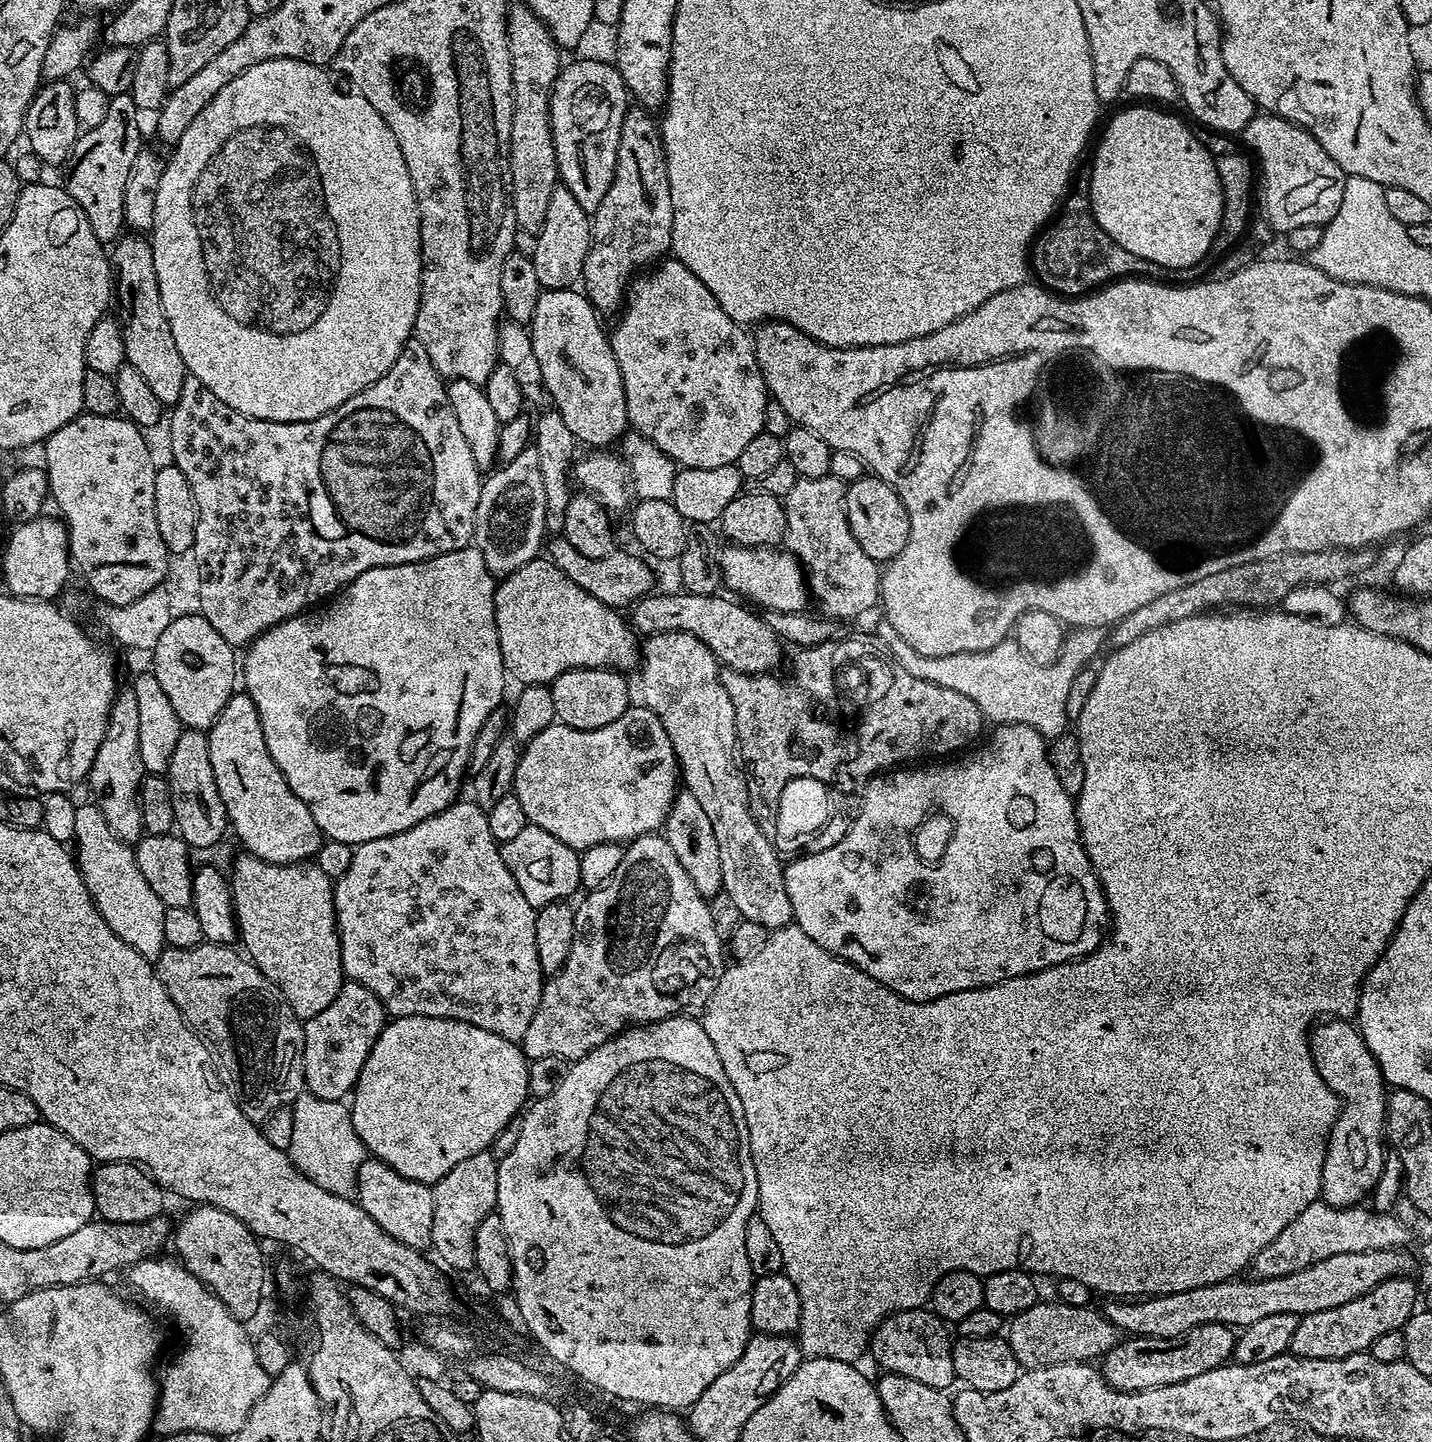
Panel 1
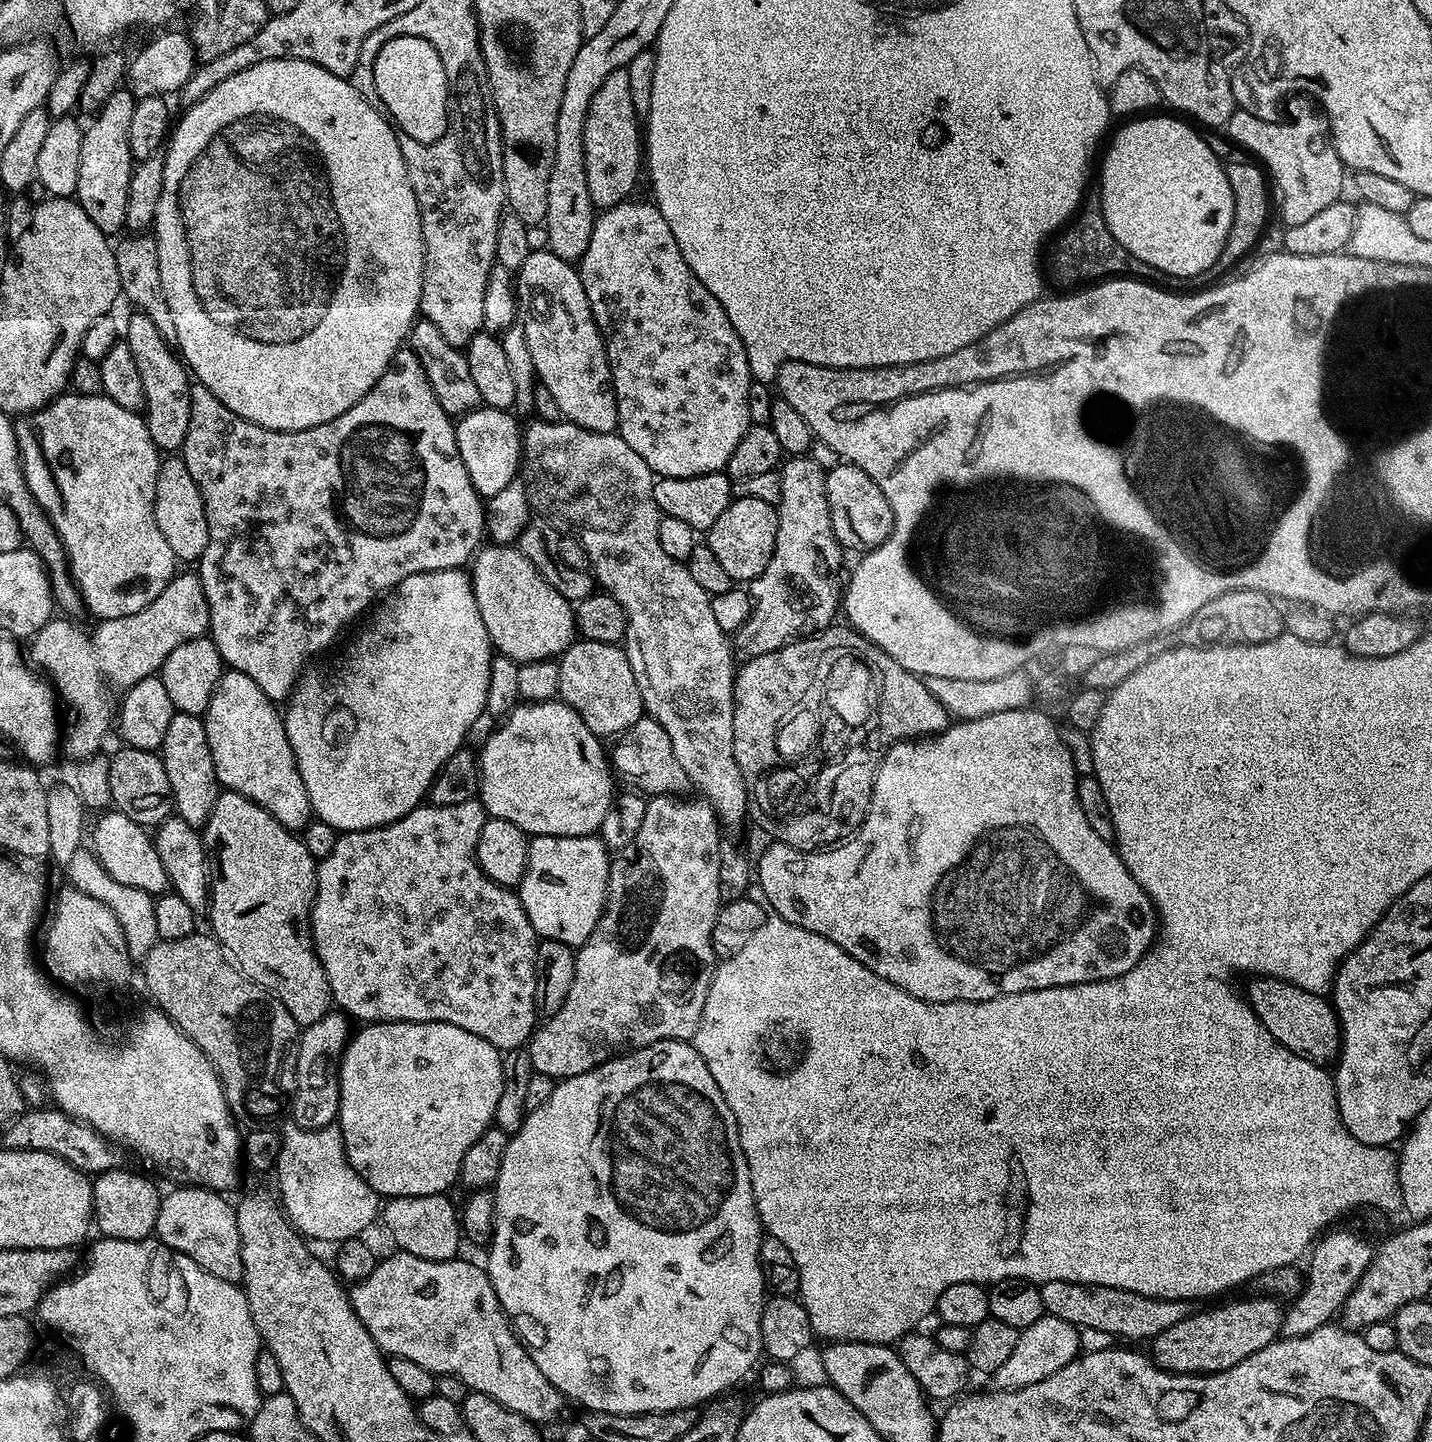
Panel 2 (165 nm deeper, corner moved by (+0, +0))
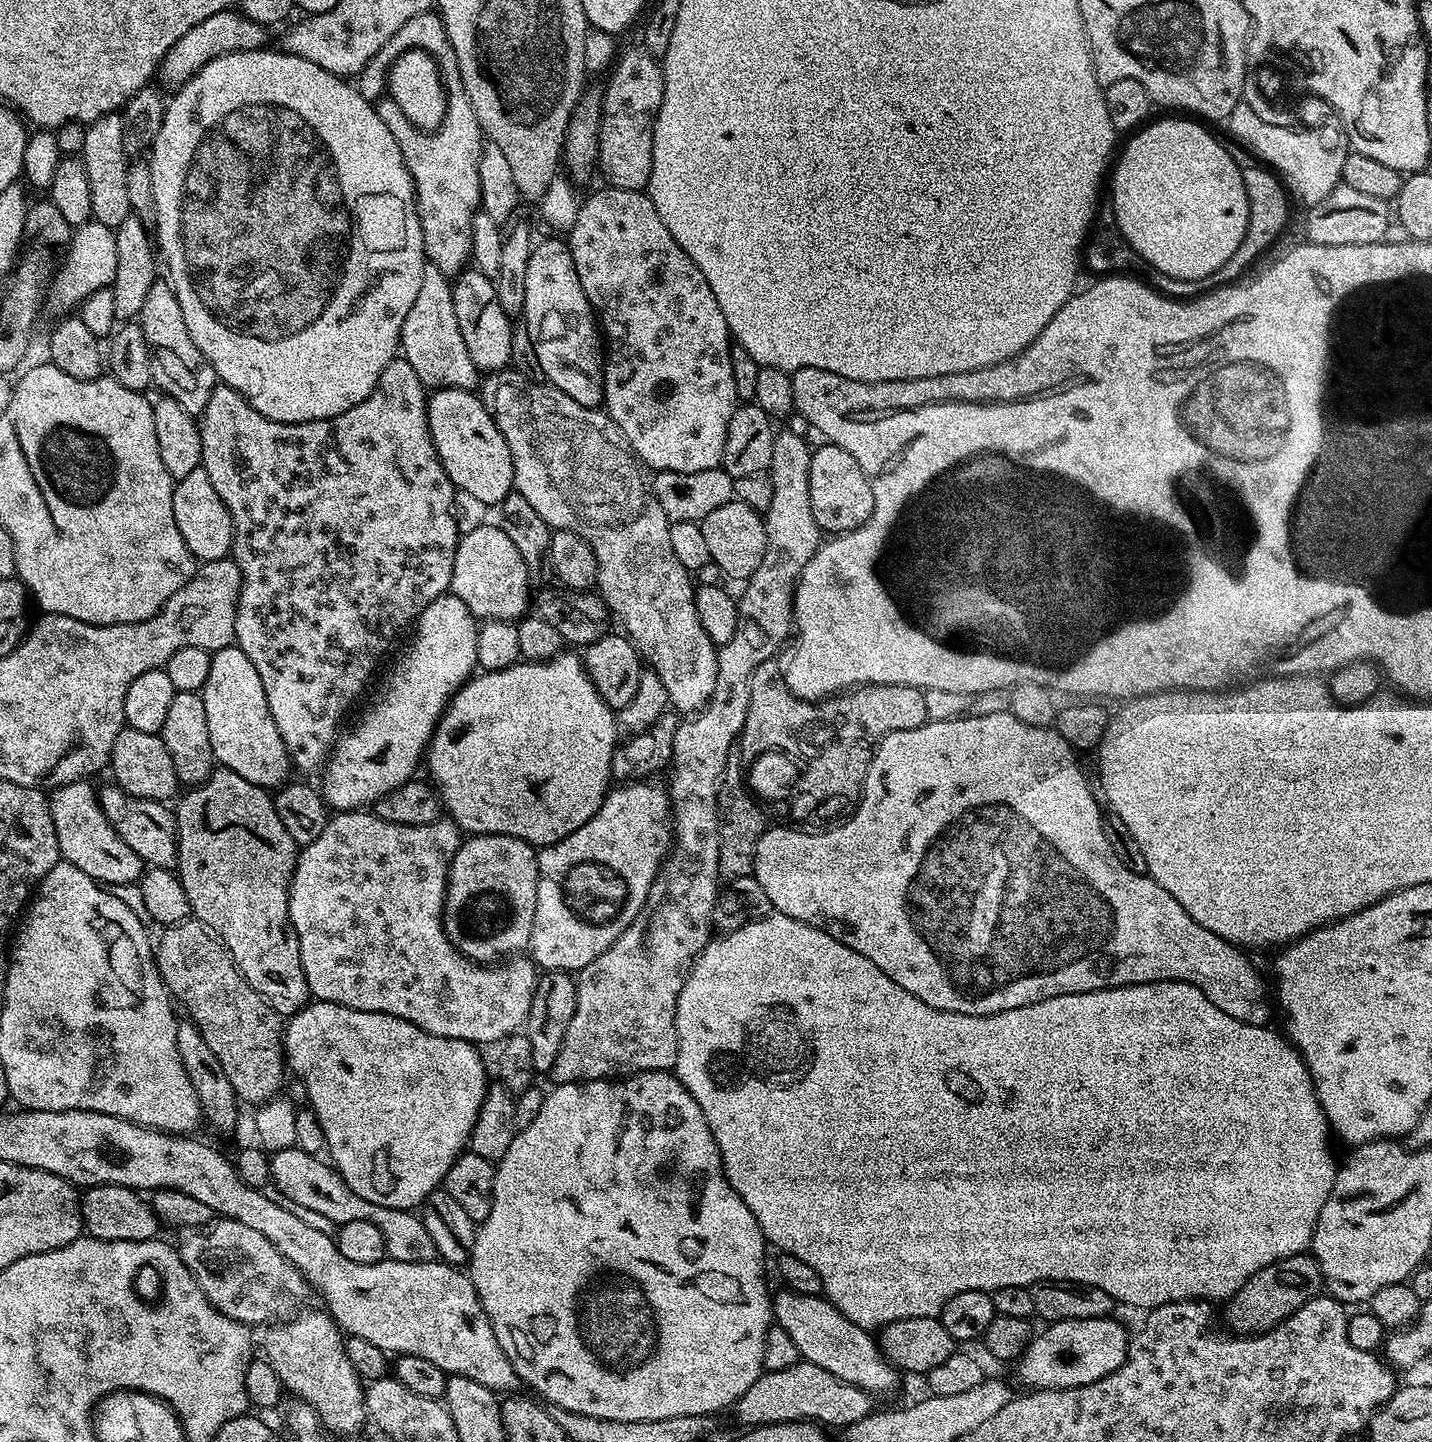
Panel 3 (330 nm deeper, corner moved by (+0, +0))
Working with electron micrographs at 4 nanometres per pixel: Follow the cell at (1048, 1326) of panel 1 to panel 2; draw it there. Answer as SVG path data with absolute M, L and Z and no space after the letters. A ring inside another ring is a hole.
M1045 1315L1034 1322L1034 1326L1026 1326L1020 1329L1020 1337L1014 1345L1014 1350L998 1370L991 1373L991 1387L993 1389L1009 1392L1018 1390L1022 1386L1034 1386L1034 1382L1042 1382L1042 1378L1050 1378L1050 1374L1058 1374L1062 1366L1081 1355L1080 1336L1076 1325L1070 1322L1062 1322L1062 1318L1054 1318Z

